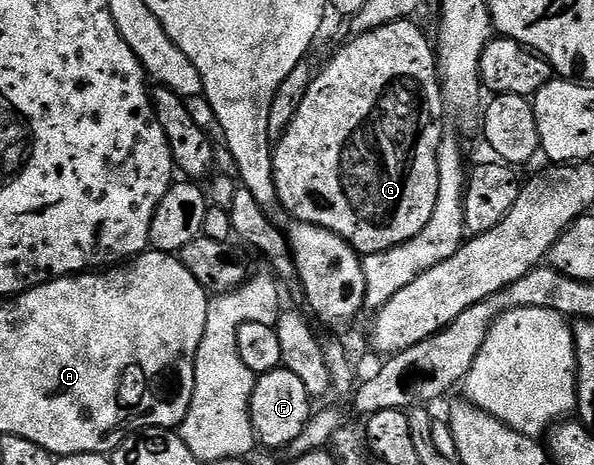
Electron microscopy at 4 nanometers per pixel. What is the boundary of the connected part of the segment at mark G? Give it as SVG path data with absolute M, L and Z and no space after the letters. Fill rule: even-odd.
M409 19L407 21L395 21L394 23L386 23L386 27L378 27L371 29L369 33L361 33L353 36L352 42L349 45L344 45L328 62L324 65L324 70L317 72L309 83L309 89L306 91L305 98L302 99L301 106L298 107L297 114L294 115L293 121L286 127L285 134L282 135L280 141L275 142L272 150L272 158L274 159L274 183L276 184L276 196L279 204L284 205L284 209L288 213L293 213L297 222L305 225L317 225L323 229L329 229L331 233L336 233L342 240L348 241L352 248L361 255L369 253L381 253L387 249L392 249L395 245L406 243L410 239L414 239L414 235L418 235L418 231L422 231L422 227L426 227L426 223L430 223L430 215L434 215L434 203L438 203L438 147L444 142L446 130L444 130L444 113L446 114L446 106L444 104L444 93L440 90L440 79L436 67L436 51L430 37L427 37L422 30L416 26L415 20Z

